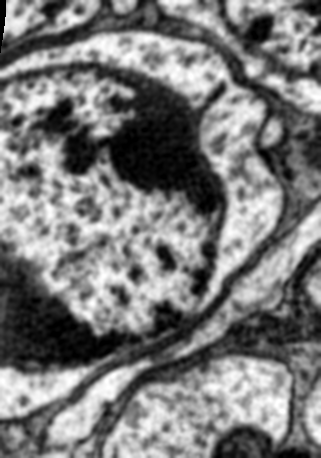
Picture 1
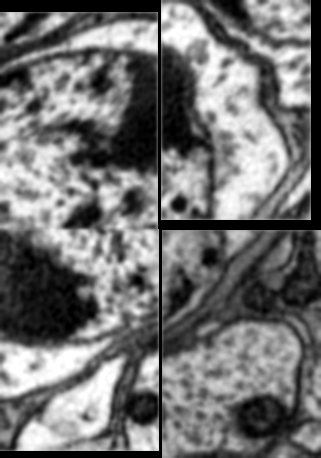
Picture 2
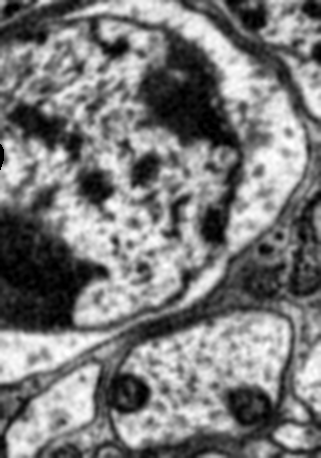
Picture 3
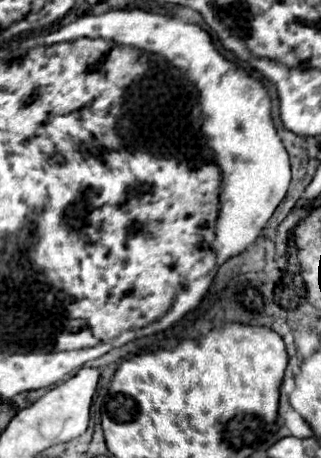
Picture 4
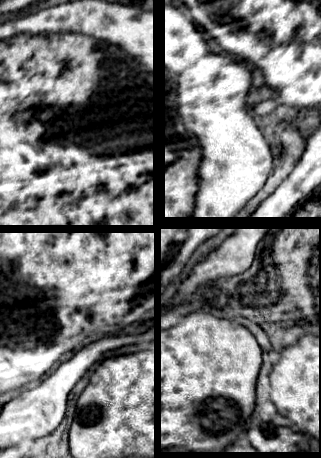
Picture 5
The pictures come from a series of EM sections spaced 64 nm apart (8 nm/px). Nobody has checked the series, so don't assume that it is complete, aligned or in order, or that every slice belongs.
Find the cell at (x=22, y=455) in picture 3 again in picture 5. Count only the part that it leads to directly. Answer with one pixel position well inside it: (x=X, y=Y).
(x=35, y=414)

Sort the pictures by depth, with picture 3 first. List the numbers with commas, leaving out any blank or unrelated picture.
3, 4, 2, 5, 1

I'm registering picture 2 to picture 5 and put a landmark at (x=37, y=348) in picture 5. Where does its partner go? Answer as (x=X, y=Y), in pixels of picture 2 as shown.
(x=75, y=342)

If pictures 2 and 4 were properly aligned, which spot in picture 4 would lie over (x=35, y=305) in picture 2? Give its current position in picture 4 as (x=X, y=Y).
(x=24, y=323)

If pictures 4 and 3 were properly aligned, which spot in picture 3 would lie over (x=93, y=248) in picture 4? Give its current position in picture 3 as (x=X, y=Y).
(x=105, y=221)

